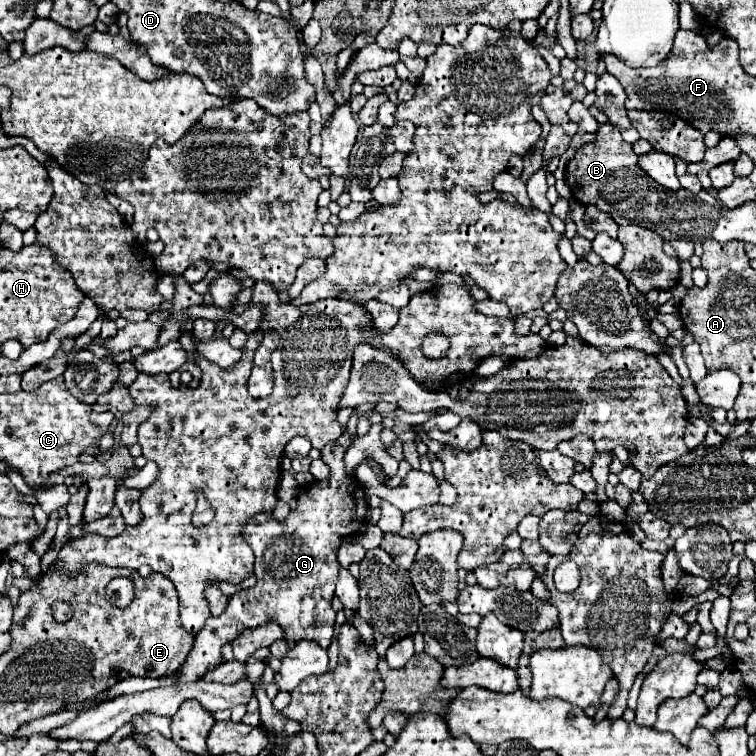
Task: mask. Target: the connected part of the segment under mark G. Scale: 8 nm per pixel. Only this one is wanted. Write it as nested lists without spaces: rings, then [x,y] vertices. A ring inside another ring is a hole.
[[[335,441],[327,443],[321,449],[321,459],[331,469],[329,479],[315,481],[315,483],[303,487],[303,491],[297,499],[297,507],[283,521],[271,519],[271,513],[261,513],[261,515],[253,517],[251,521],[247,521],[241,535],[255,551],[257,585],[233,595],[221,617],[209,617],[205,627],[195,635],[193,649],[191,649],[185,665],[181,665],[181,669],[177,673],[177,681],[201,679],[207,671],[211,671],[223,663],[221,661],[223,645],[233,643],[245,629],[255,629],[255,627],[263,625],[265,621],[277,621],[285,629],[287,639],[293,639],[293,641],[313,639],[321,647],[325,647],[325,649],[329,647],[329,643],[333,639],[335,617],[337,617],[337,613],[331,609],[331,601],[333,601],[333,593],[335,593],[335,585],[337,585],[337,577],[339,577],[339,569],[341,569],[341,565],[337,561],[337,551],[339,551],[343,539],[347,539],[349,535],[355,535],[361,529],[361,525],[365,523],[363,513],[367,509],[367,503],[349,503],[349,499],[353,499],[355,493],[359,491],[359,483],[355,477],[355,469],[349,471],[345,467],[345,461],[343,461],[345,451],[347,451],[347,447],[337,445]]]

